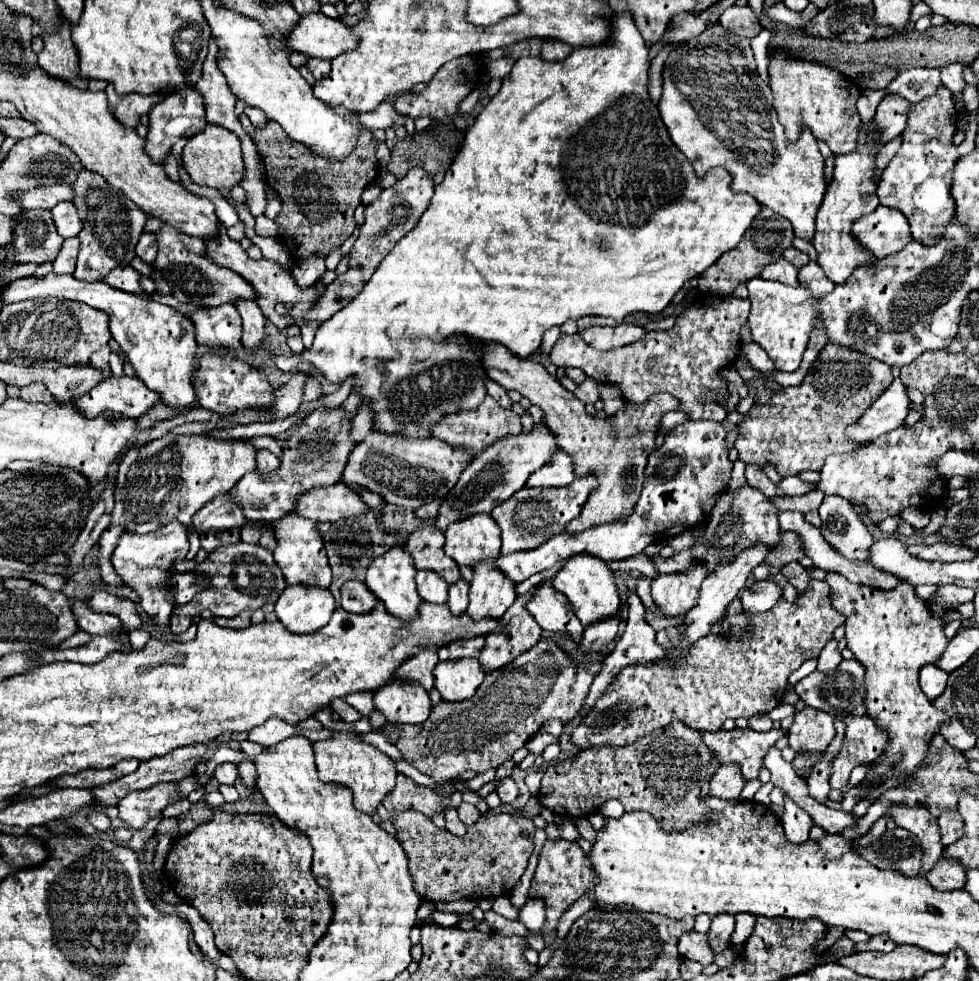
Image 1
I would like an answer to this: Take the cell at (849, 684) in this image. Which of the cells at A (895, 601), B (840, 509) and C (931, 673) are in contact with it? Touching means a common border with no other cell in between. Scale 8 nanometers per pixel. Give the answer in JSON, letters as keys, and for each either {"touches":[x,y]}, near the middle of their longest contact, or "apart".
{"A":{"touches":[863,677]},"B":"apart","C":"apart"}

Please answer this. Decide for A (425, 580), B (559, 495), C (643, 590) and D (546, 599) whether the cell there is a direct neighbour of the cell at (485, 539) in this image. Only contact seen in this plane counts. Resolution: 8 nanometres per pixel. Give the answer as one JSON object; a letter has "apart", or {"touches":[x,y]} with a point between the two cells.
{"A":"apart","B":{"touches":[498,531]},"C":"apart","D":"apart"}

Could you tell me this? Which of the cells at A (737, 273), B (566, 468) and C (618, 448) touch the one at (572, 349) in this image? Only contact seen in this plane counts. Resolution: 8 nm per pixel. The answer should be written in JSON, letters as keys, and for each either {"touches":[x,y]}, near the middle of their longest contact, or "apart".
{"A":{"touches":[717,295]},"B":"apart","C":{"touches":[653,395]}}

